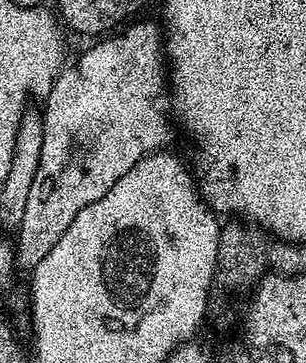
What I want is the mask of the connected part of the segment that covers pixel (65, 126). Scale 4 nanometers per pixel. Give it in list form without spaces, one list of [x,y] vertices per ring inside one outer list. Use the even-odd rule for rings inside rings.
[[[137,21],[123,37],[106,35],[97,40],[96,45],[75,59],[74,65],[67,64],[45,90],[46,106],[40,109],[43,146],[39,166],[25,204],[23,222],[16,232],[19,270],[33,271],[40,259],[60,243],[64,231],[72,227],[72,219],[84,207],[104,199],[147,153],[157,153],[169,146],[164,33],[150,21]]]

